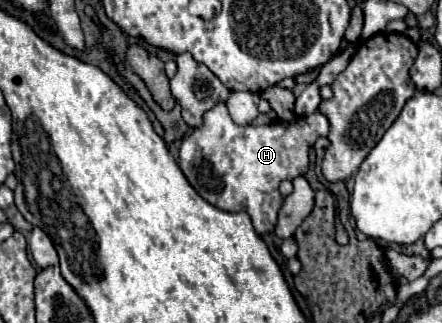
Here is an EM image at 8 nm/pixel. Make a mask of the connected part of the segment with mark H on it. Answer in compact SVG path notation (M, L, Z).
M218 102L204 114L202 126L194 128L180 144L178 166L192 188L212 206L228 212L246 210L258 234L272 232L276 214L282 206L278 186L282 180L294 180L308 170L308 152L320 136L330 130L328 118L320 110L288 122L274 122L266 126L236 126L224 102Z

